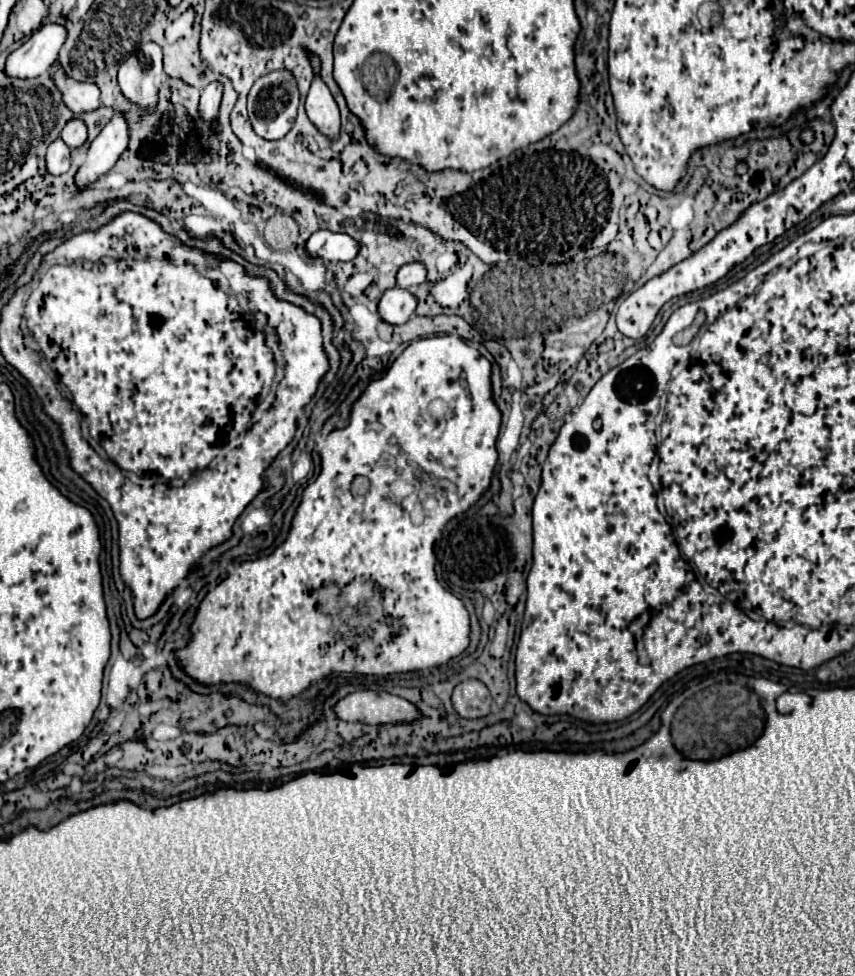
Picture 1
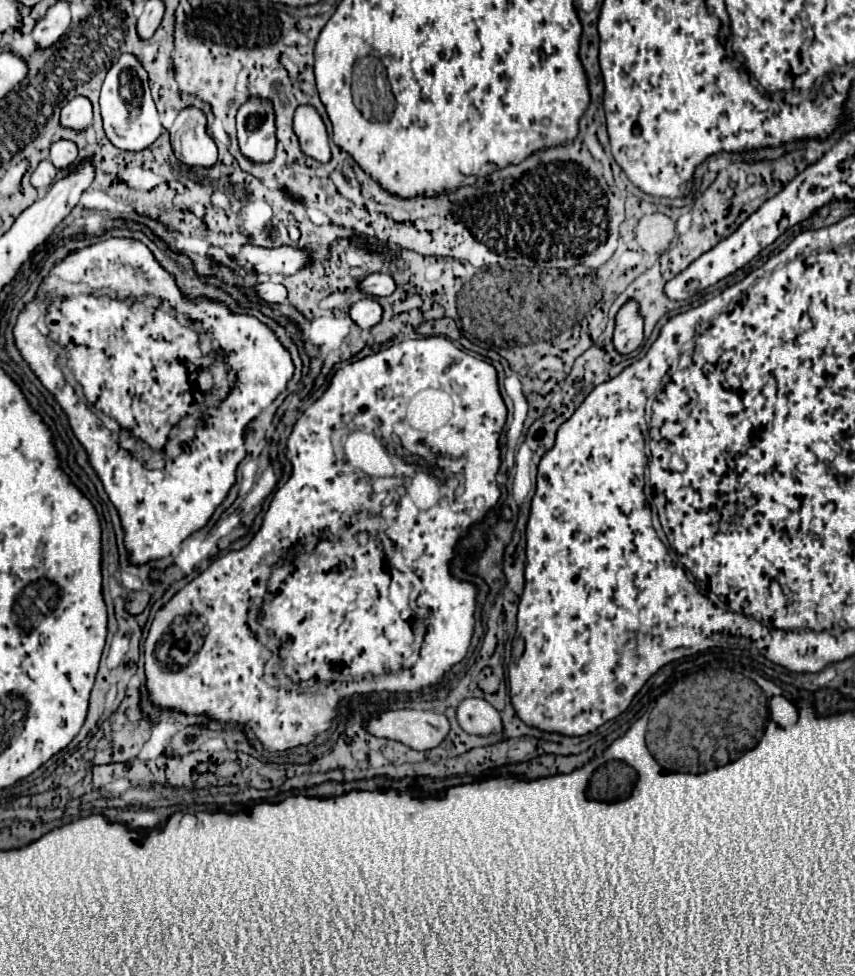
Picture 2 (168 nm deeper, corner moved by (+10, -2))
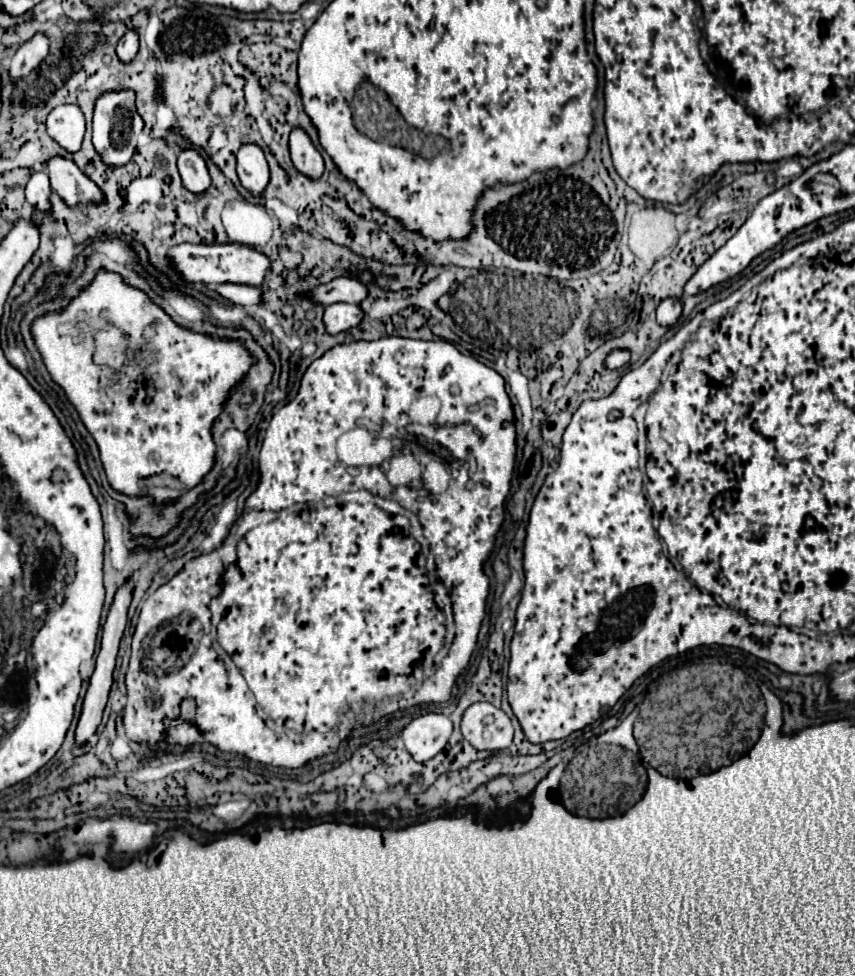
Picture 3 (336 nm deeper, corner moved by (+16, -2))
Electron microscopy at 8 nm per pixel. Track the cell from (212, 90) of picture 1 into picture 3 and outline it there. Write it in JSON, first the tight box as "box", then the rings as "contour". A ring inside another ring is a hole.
{"box":[178,148,210,194],"contour":[[[184,148],[178,152],[178,170],[180,170],[184,186],[190,192],[200,194],[210,186],[210,174],[208,174],[206,160],[200,156],[196,148]]]}

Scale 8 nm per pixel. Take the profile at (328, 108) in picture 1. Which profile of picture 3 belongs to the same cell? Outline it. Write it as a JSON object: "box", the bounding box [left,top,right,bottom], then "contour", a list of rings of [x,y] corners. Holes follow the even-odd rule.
{"box":[290,128,324,178],"contour":[[[294,128],[290,132],[290,154],[292,154],[292,162],[294,166],[310,176],[310,178],[320,178],[324,172],[324,160],[320,156],[320,152],[316,150],[314,142],[310,140],[308,132],[302,128]]]}

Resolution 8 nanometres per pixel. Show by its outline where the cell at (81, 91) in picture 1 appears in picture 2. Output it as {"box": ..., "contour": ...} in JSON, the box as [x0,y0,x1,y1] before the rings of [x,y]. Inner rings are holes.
{"box":[60,96,92,132],"contour":[[[84,96],[70,100],[60,112],[60,126],[82,132],[92,126],[92,104]]]}

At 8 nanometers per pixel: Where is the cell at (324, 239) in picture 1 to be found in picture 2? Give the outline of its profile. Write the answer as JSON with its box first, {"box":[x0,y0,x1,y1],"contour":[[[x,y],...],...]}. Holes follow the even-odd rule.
{"box":[232,244,310,274],"contour":[[[244,244],[240,252],[232,254],[232,258],[256,274],[296,274],[310,262],[310,254],[306,250],[292,246],[262,248],[254,244]]]}

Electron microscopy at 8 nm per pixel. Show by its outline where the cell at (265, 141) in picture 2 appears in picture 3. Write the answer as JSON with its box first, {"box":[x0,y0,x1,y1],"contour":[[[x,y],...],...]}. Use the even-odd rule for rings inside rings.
{"box":[236,144,270,194],"contour":[[[242,144],[236,154],[236,172],[244,188],[248,188],[252,194],[260,194],[270,178],[268,162],[264,156],[264,150],[258,144]]]}

